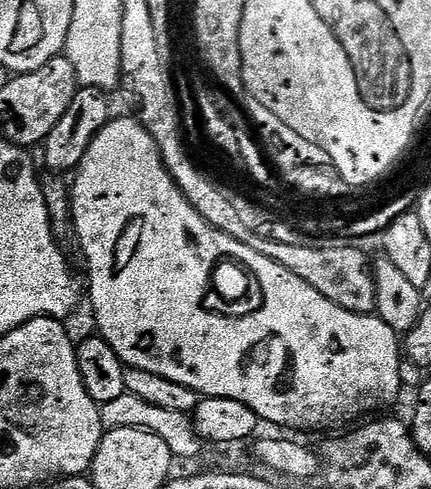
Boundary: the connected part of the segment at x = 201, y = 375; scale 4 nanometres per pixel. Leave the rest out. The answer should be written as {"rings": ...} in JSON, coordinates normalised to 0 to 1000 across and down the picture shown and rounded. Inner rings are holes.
{"rings":[[[313,241],[297,245],[253,243],[251,254],[209,290],[190,331],[172,346],[165,399],[169,425],[169,454],[179,466],[179,485],[186,489],[186,515],[195,532],[204,538],[204,573],[200,564],[200,605],[213,620],[216,638],[225,650],[230,685],[239,687],[255,708],[274,724],[274,732],[302,753],[327,753],[348,757],[348,765],[376,765],[376,773],[394,773],[394,781],[422,781],[422,789],[441,789],[466,812],[480,814],[503,810],[506,814],[543,814],[543,822],[561,822],[589,838],[589,847],[606,859],[624,859],[631,867],[652,867],[659,875],[689,875],[696,883],[742,883],[749,875],[780,875],[787,867],[814,869],[856,847],[872,847],[879,834],[891,834],[898,826],[910,826],[919,818],[919,808],[933,802],[933,787],[926,777],[926,748],[933,738],[933,695],[921,679],[910,675],[896,658],[882,654],[872,642],[842,646],[821,642],[738,601],[729,585],[701,577],[691,560],[673,560],[664,544],[645,544],[626,528],[599,519],[599,511],[580,511],[580,503],[561,503],[534,479],[487,462],[450,421],[413,389],[404,364],[385,348],[385,339],[371,327],[367,299],[357,282],[325,256],[325,247]],[[483,515],[520,515],[522,526],[552,528],[555,538],[594,562],[594,573],[603,579],[603,591],[613,611],[603,616],[603,630],[578,646],[506,646],[499,638],[485,638],[478,628],[478,607],[487,587],[487,538],[483,540]]]}

